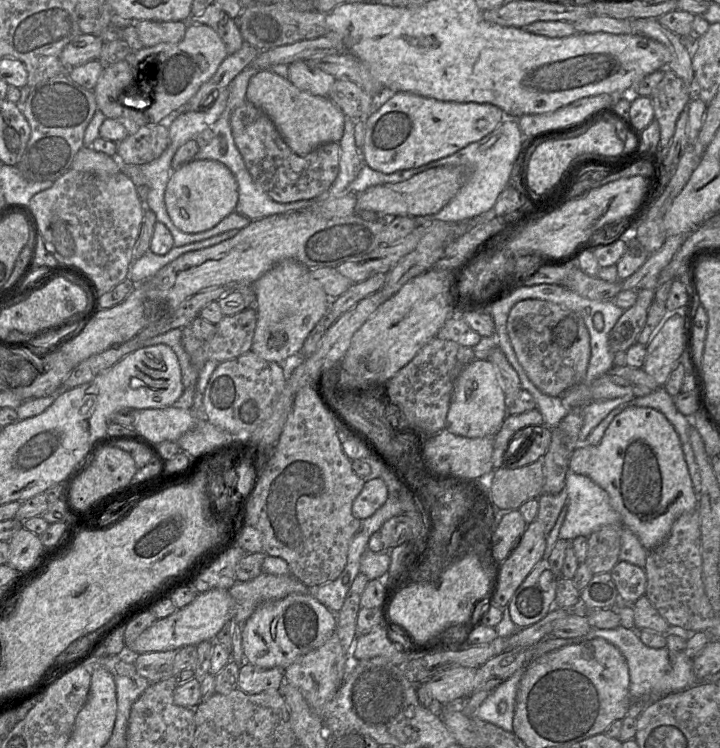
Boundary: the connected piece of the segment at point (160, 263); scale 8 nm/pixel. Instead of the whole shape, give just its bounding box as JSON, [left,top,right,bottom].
[128,230,239,284]

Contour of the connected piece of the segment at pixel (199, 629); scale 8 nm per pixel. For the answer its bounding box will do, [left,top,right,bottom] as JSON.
[131,588,233,654]

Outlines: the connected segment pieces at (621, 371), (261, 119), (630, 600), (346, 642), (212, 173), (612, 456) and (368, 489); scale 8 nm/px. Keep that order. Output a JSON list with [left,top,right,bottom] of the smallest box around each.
[[507,299,659,408],[230,100,339,203],[611,561,647,605],[335,573,368,654],[164,159,238,233],[569,406,698,550],[352,478,388,520]]

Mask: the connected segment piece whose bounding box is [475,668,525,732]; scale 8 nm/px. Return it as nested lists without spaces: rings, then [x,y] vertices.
[[[525,668],[518,669],[510,678],[498,685],[476,710],[476,716],[505,731],[513,732],[516,694]]]

